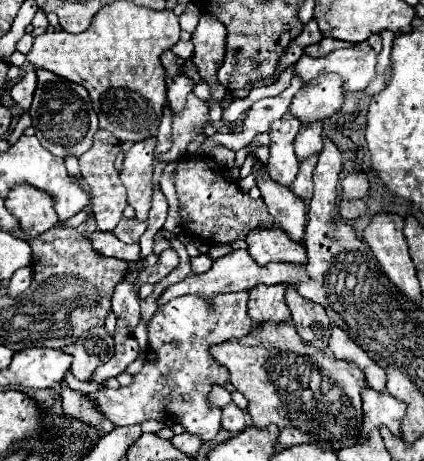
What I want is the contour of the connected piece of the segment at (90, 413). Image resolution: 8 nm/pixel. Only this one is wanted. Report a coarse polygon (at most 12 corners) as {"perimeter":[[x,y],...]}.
{"perimeter":[[62,383],[60,397],[66,419],[82,421],[108,435],[114,425],[84,393]]}

